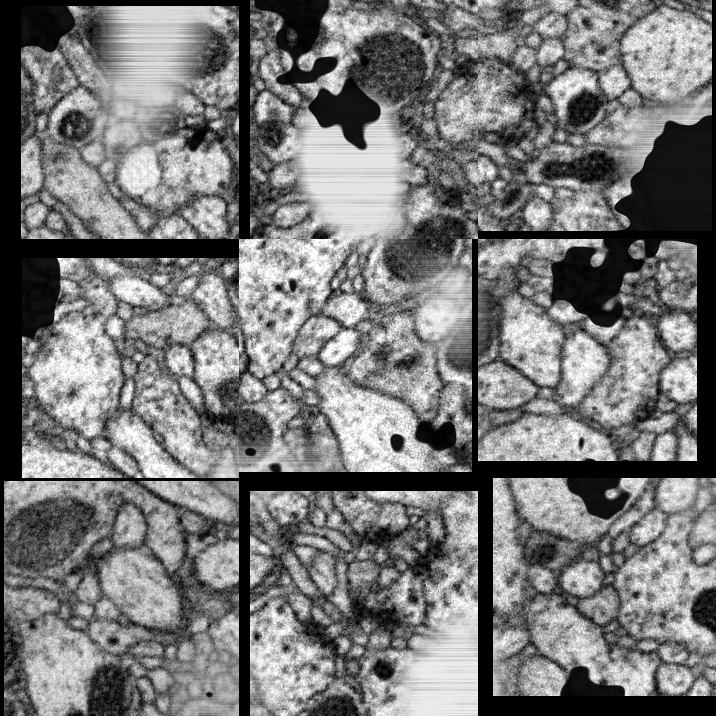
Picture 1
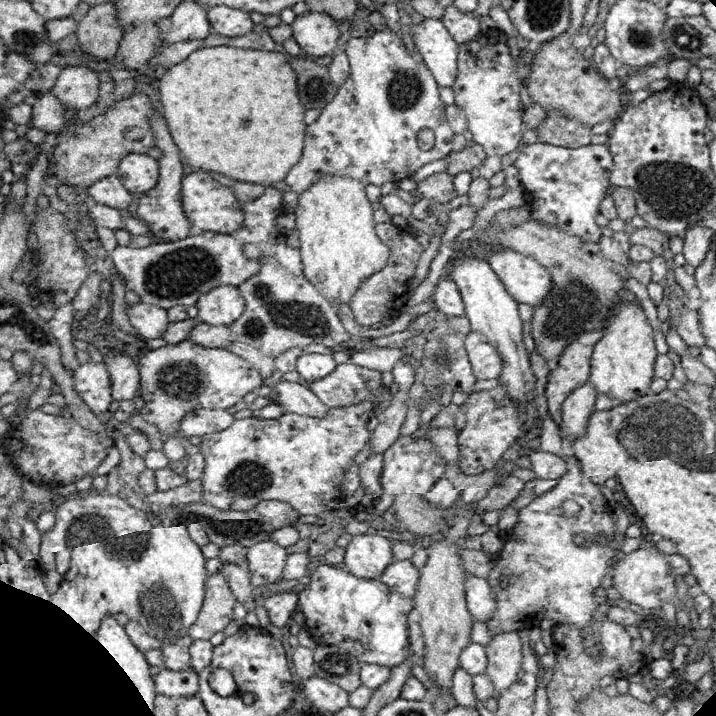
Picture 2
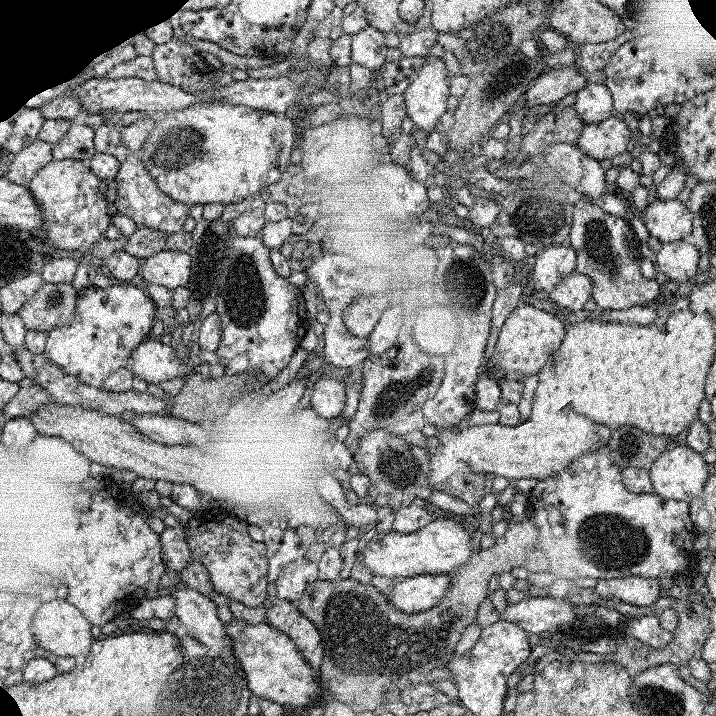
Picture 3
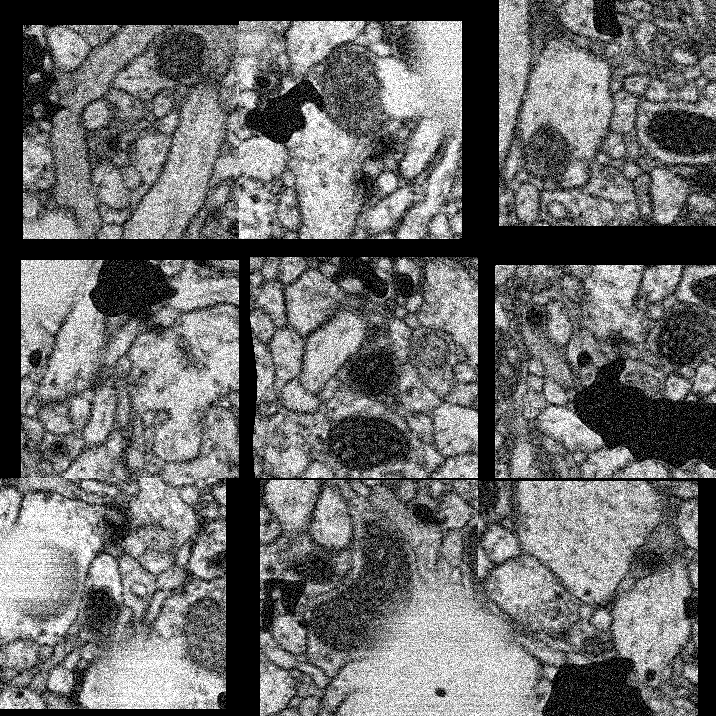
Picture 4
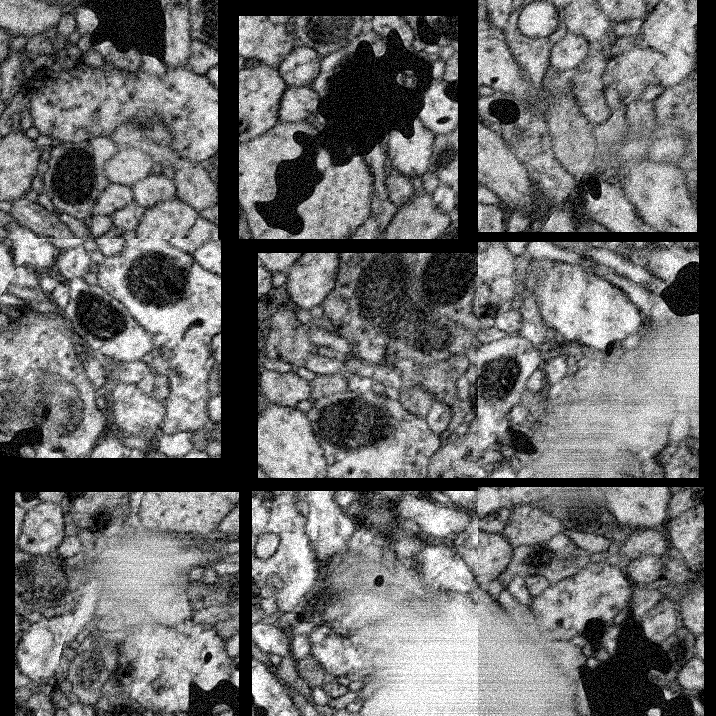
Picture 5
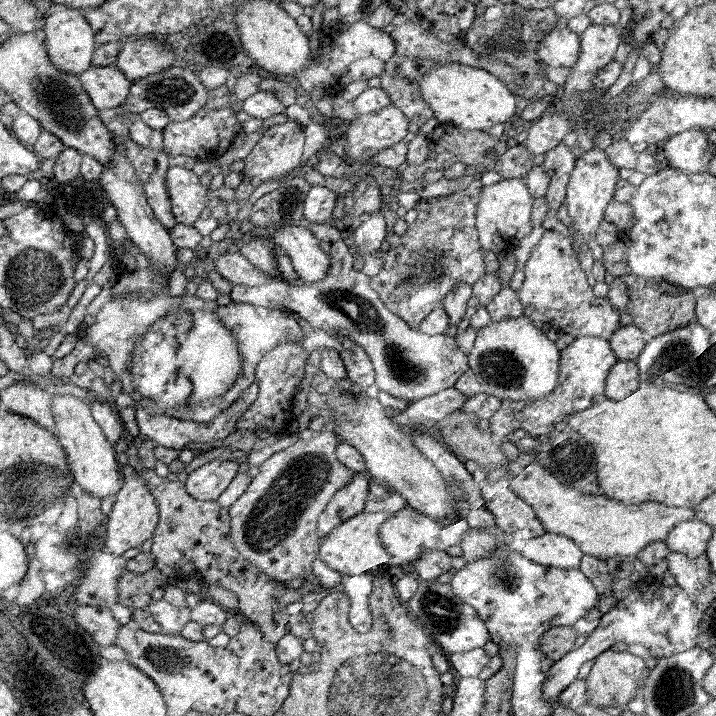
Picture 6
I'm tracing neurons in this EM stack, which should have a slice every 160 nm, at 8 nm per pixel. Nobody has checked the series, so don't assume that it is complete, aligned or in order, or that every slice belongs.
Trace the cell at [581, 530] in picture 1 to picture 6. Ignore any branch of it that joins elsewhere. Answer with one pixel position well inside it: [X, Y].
[653, 443]

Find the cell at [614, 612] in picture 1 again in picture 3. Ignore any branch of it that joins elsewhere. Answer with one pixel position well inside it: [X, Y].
[711, 512]

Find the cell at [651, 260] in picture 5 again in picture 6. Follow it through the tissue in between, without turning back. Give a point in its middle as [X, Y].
[561, 48]

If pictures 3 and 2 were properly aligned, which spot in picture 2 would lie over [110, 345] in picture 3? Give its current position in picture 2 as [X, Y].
[360, 594]

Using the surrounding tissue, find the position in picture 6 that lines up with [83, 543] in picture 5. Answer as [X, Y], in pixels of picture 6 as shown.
[632, 66]

